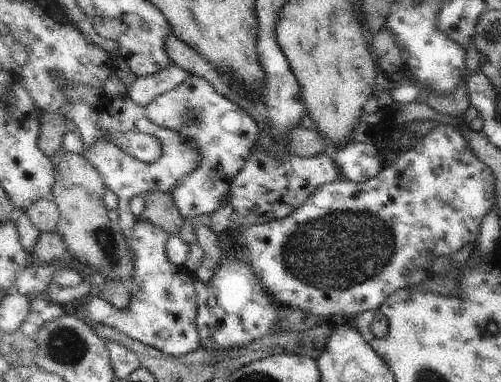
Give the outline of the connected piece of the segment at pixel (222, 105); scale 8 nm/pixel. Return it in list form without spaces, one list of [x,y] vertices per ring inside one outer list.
[[[191,74],[183,85],[158,97],[146,107],[145,113],[151,121],[161,127],[179,131],[189,141],[195,141],[201,155],[205,157],[201,167],[175,189],[174,195],[183,217],[192,221],[205,221],[223,209],[223,201],[232,197],[235,179],[245,169],[248,159],[258,147],[262,134],[260,125],[249,111],[217,93],[217,89],[205,77],[195,74]]]

